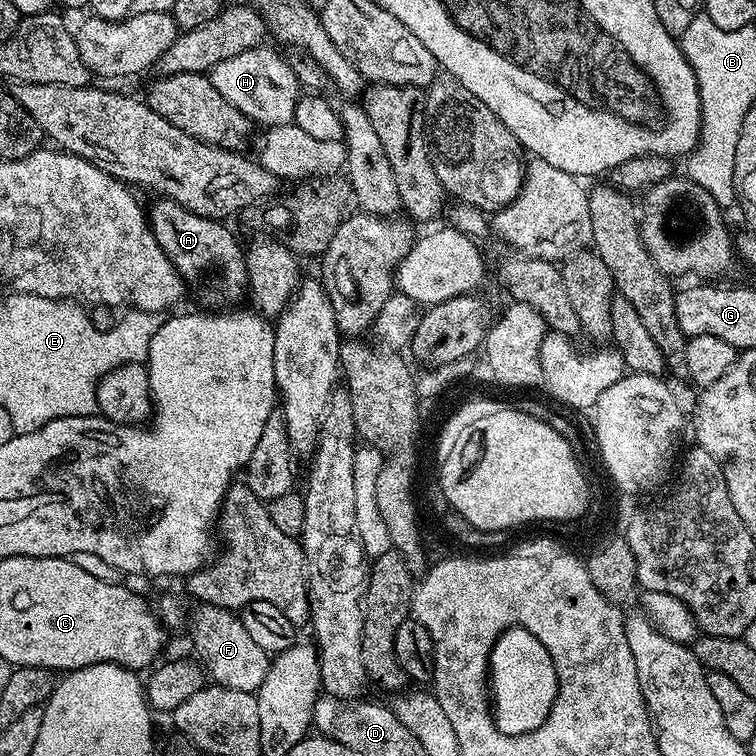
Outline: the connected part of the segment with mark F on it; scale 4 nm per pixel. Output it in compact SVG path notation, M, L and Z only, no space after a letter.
M213 604L195 605L196 609L191 609L190 619L186 624L186 632L192 635L192 644L196 647L195 655L204 666L204 671L210 677L213 685L229 688L230 690L242 690L243 692L251 692L255 694L268 673L270 663L270 654L266 650L262 650L262 646L258 646L258 642L254 642L254 638L250 638L250 634L246 634L246 626L242 626L239 615L235 611L227 608L219 608Z

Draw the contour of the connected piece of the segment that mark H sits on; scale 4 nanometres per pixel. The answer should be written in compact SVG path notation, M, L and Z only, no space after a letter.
M268 47L242 50L242 54L226 58L226 62L218 62L218 66L211 70L210 79L214 90L218 90L230 106L238 106L238 110L242 110L242 114L249 116L257 125L291 124L296 104L302 95L302 85L291 63Z

